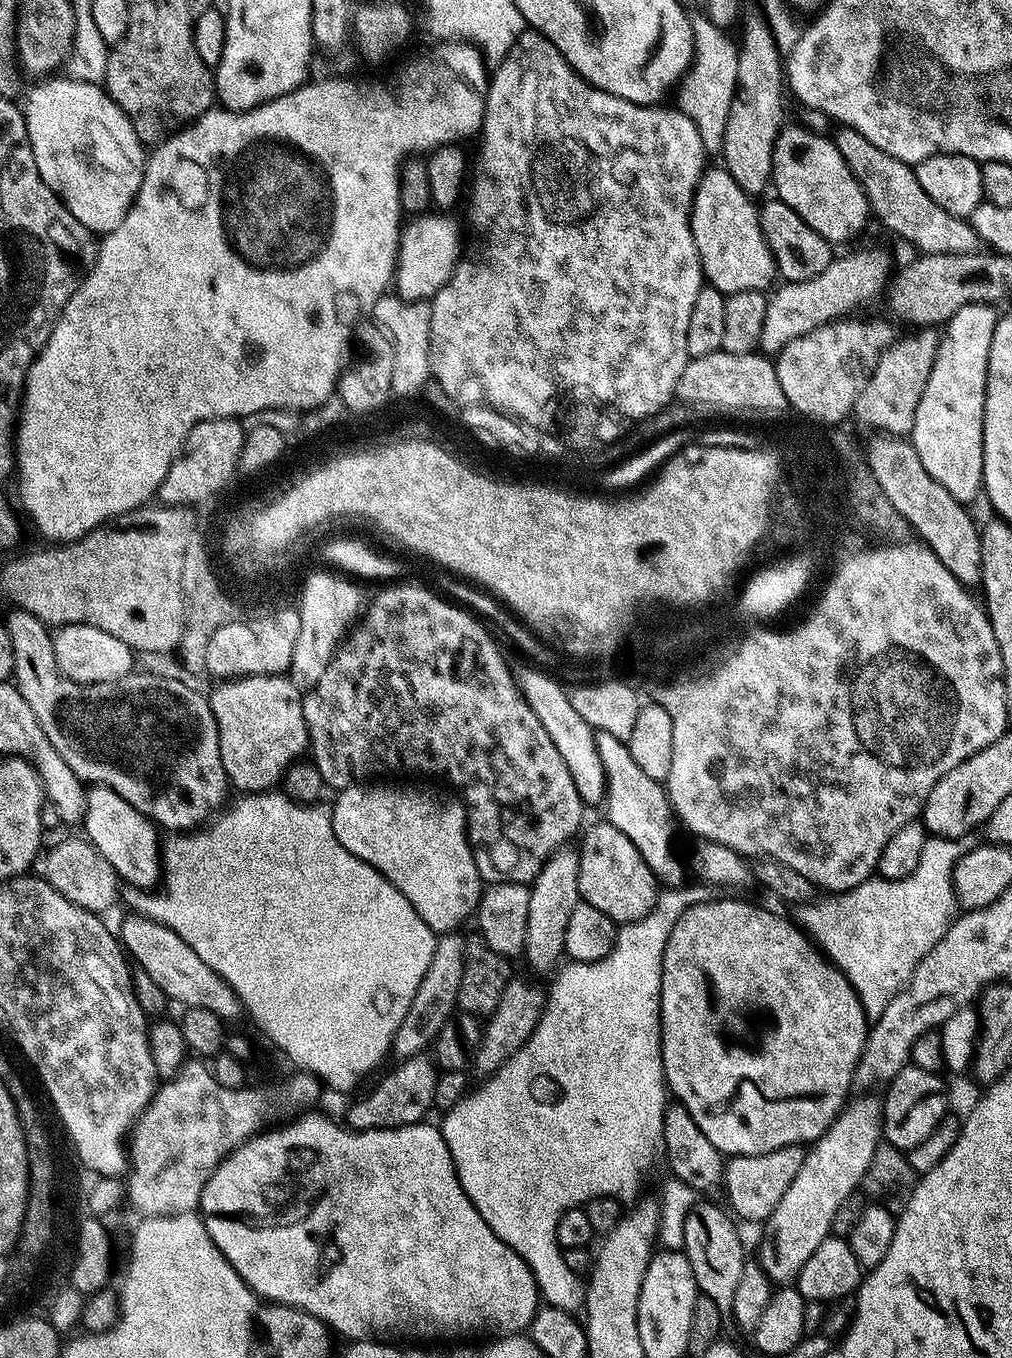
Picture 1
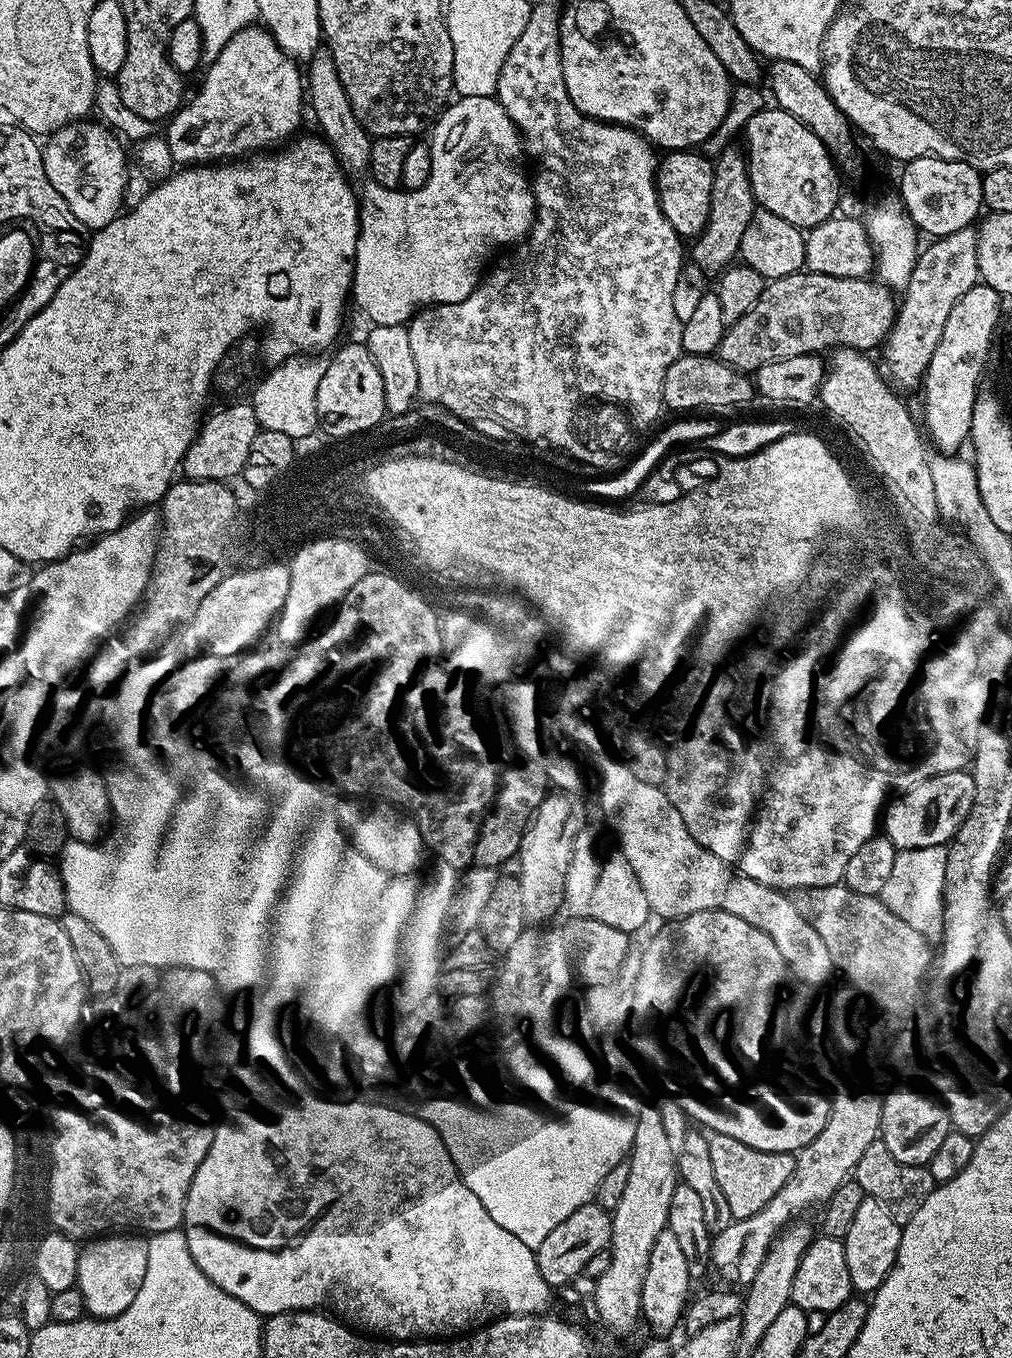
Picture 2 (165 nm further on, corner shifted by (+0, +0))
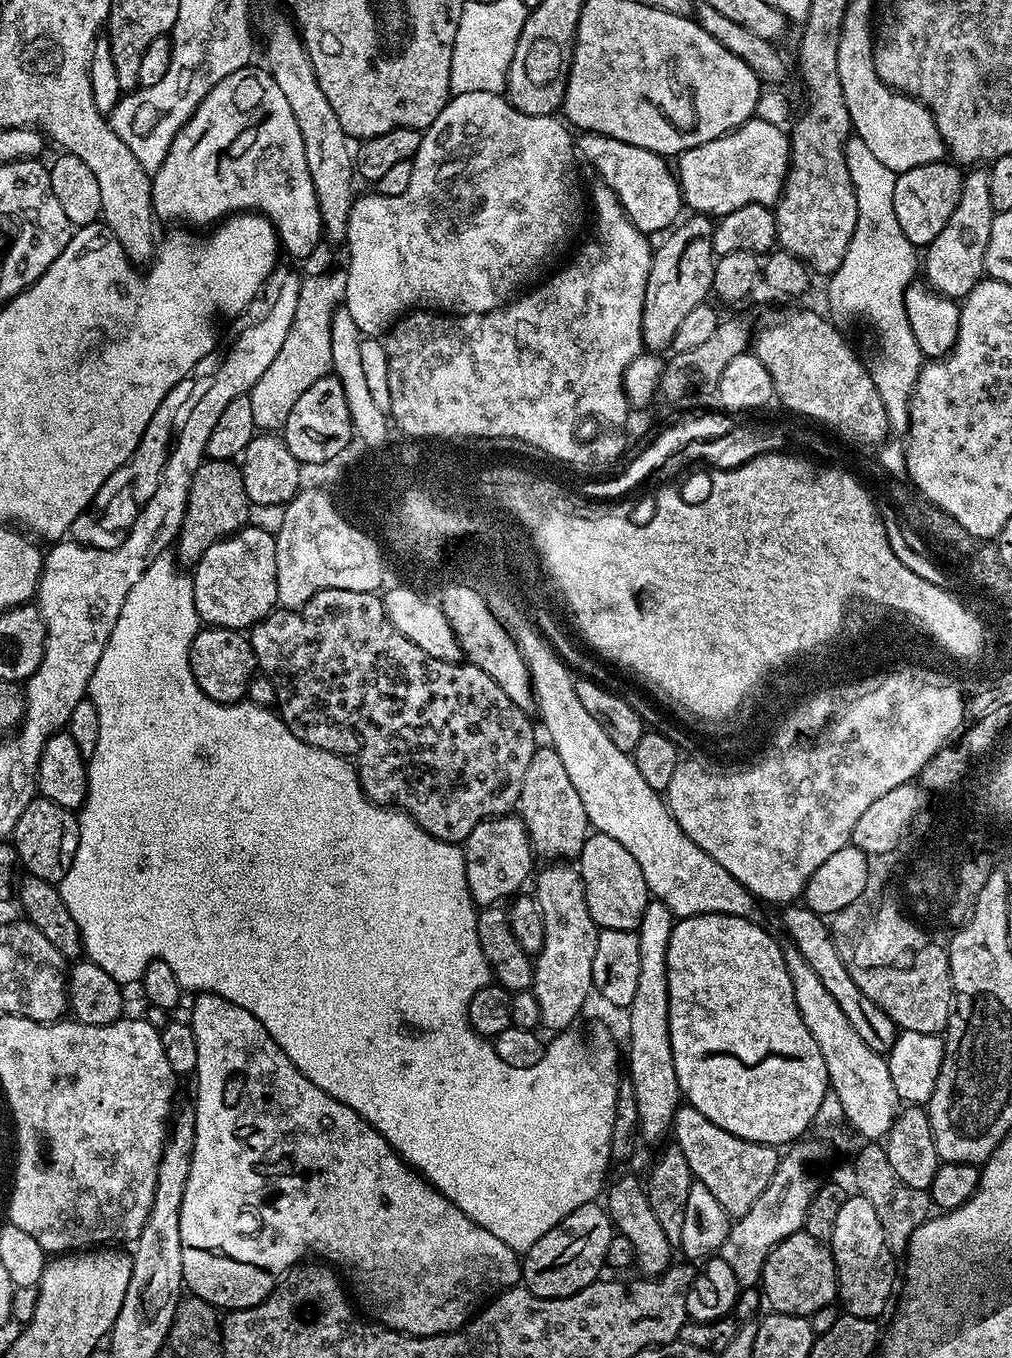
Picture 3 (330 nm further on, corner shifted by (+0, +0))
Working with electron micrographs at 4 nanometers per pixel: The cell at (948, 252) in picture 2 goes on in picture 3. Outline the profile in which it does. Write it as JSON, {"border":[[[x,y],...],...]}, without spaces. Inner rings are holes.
{"border":[[[976,166],[963,173],[962,194],[958,206],[954,206],[954,214],[950,214],[950,222],[942,226],[942,234],[934,238],[926,246],[925,254],[922,256],[922,276],[929,288],[940,292],[944,296],[953,298],[963,298],[974,290],[974,286],[979,284],[985,275],[984,259],[986,258],[986,246],[990,246],[990,226],[994,226],[996,211],[990,202],[990,178],[983,167]]]}

